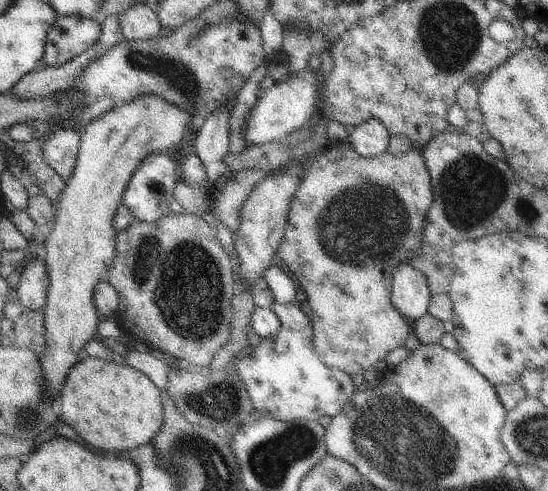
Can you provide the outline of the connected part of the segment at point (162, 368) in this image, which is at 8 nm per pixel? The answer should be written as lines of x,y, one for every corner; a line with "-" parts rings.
125,348
123,351
125,357
125,365
134,367
144,373
159,387
160,390
167,387
167,381
169,381
169,369
170,364
164,360
160,360
156,354
149,352
141,353
141,351
135,351

